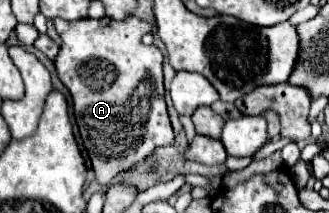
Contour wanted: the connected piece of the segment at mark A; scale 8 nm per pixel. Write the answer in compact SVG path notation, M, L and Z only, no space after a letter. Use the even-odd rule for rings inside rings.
M110 17L78 19L78 21L54 19L54 27L62 37L62 47L56 57L58 77L72 93L74 117L82 135L82 143L90 155L96 181L100 185L110 185L114 175L140 163L156 147L174 143L174 131L164 103L162 51L156 45L142 45L142 35L150 31L150 25L146 21L140 21L138 17L124 21L114 21Z

